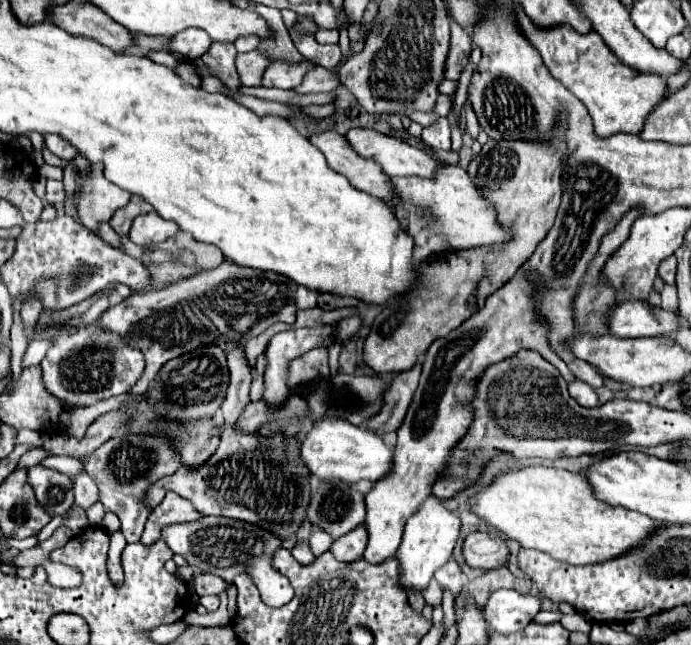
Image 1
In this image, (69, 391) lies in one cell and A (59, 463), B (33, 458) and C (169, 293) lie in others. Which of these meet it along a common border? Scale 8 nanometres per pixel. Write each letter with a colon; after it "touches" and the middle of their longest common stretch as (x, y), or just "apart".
A: apart
B: apart
C: touches (129, 346)

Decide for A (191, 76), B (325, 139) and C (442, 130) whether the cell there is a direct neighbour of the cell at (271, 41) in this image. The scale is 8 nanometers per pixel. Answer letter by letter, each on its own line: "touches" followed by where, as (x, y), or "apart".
A: apart
B: apart
C: apart

